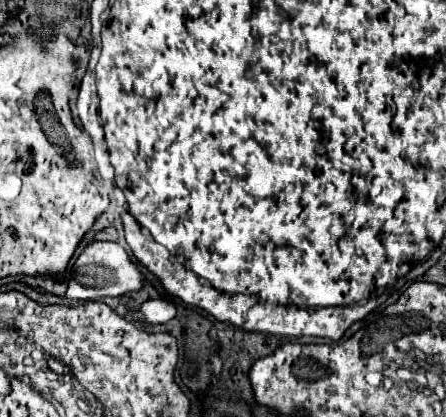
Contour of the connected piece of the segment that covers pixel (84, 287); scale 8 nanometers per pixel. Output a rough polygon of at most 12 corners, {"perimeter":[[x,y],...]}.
{"perimeter":[[89,242],[69,300],[123,296],[143,276],[117,242]]}

